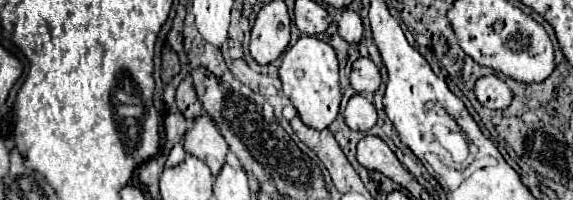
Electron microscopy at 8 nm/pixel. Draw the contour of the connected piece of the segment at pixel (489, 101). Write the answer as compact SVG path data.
M489 75L489 77L481 77L477 81L475 97L487 109L507 109L511 105L513 93L505 81L501 81L495 75Z

